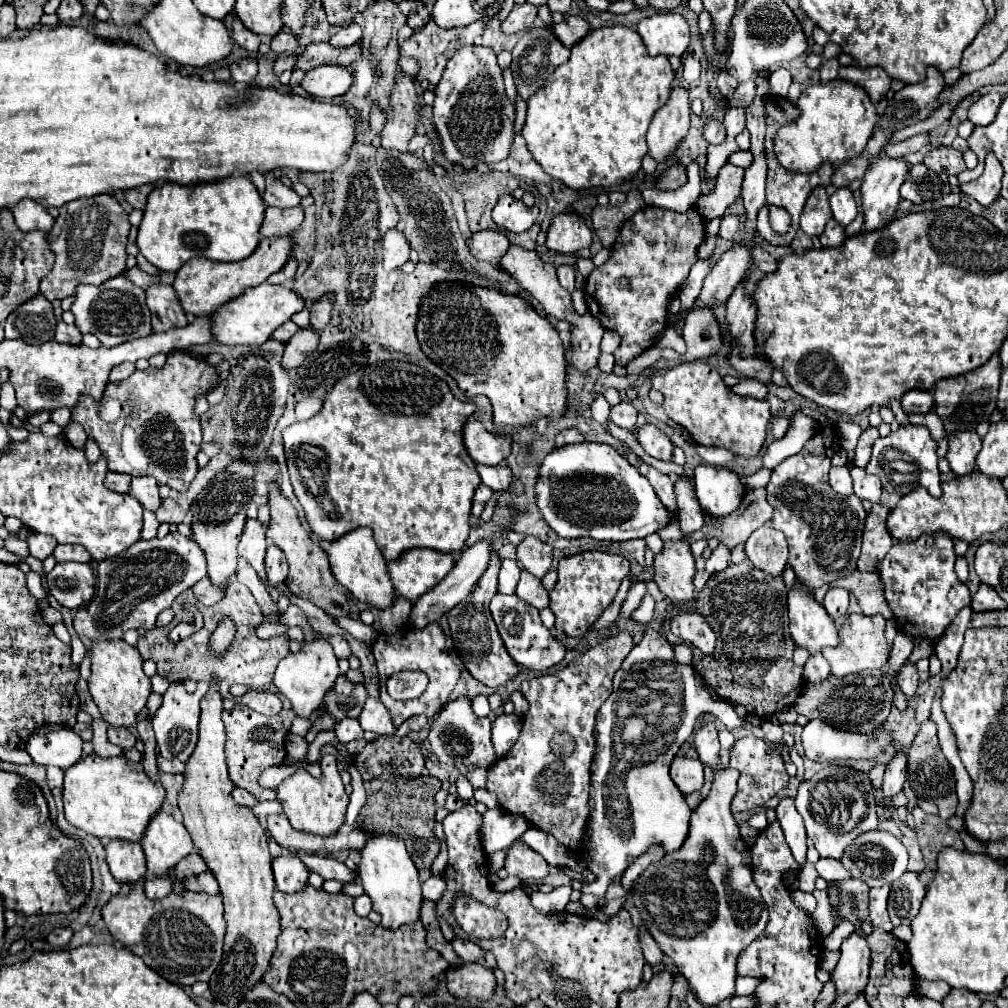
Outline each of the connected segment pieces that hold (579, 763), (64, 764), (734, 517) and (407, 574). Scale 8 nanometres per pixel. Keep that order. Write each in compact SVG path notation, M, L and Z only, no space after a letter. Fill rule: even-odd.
M619 633L589 649L565 669L523 681L521 691L529 701L529 711L523 715L521 735L511 751L487 769L487 789L497 793L503 809L513 815L523 815L529 821L533 819L533 827L551 833L573 853L579 853L583 847L589 819L589 767L595 753L595 717L611 695L613 675L631 647L631 635ZM559 733L567 733L573 739L571 753L557 753L553 749L553 739Z
M39 727L27 741L25 749L37 765L69 769L83 759L83 739L69 727Z
M749 489L739 509L733 511L729 517L719 519L719 527L705 525L701 529L703 539L715 537L729 549L733 549L735 545L743 545L755 529L773 519L773 509L765 497L767 497L765 489Z
M409 549L399 557L399 561L389 563L389 575L393 579L395 591L401 597L405 597L407 601L417 601L423 593L431 591L453 569L453 565L455 565L455 559L449 553L441 553L433 549Z

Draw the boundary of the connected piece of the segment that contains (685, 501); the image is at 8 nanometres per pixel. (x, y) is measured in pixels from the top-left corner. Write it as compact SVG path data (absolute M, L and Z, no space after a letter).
M679 477L675 483L675 495L677 495L677 507L679 507L679 517L681 517L681 531L687 537L693 531L703 527L703 509L693 495L693 485L687 477Z

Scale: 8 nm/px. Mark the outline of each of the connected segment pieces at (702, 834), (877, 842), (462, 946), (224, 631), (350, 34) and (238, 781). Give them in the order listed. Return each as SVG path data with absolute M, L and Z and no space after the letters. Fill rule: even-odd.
M707 721L697 729L693 739L699 761L715 769L715 781L711 793L691 813L691 827L685 843L677 851L667 853L661 861L651 863L639 875L633 889L635 907L639 909L647 931L659 943L661 951L673 959L677 971L689 981L703 1005L719 1005L723 999L733 997L737 957L763 933L769 917L759 887L751 877L749 847L743 843L739 825L729 809L737 791L739 773L717 765L717 733L715 723ZM645 903L655 903L667 909L673 917L665 923L653 923L653 915L649 915Z
M875 829L871 833L863 833L863 837L857 837L855 845L857 845L855 851L843 853L841 863L853 873L855 879L865 881L869 887L881 887L893 883L907 871L907 849L895 835Z
M455 937L451 943L453 943L453 949L461 957L463 963L479 963L485 957L485 951L473 941L465 941L465 939Z
M223 617L223 619L219 621L219 625L215 627L215 631L211 633L209 649L211 649L217 657L221 657L221 655L229 649L229 645L233 643L233 639L235 639L235 623L233 623L229 617Z
M351 23L351 25L347 25L347 27L341 27L341 29L329 39L329 43L331 43L333 47L351 47L353 43L359 41L359 33L361 33L361 27L355 25L355 23Z
M283 699L283 711L269 719L265 715L259 715L247 707L235 707L235 709L225 709L223 711L223 723L227 729L227 745L225 745L225 755L227 755L227 767L229 767L229 779L237 785L247 789L257 801L269 801L275 799L275 789L265 789L259 785L259 775L263 769L281 765L287 757L285 751L285 739L291 729L293 721L291 713L291 703Z

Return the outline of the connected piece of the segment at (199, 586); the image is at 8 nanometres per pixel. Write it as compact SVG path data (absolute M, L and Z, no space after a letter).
M203 577L199 583L193 585L193 593L195 597L203 603L203 605L215 605L217 601L223 599L225 591L223 589L215 589L215 585L211 585L211 581L207 581L207 577Z

